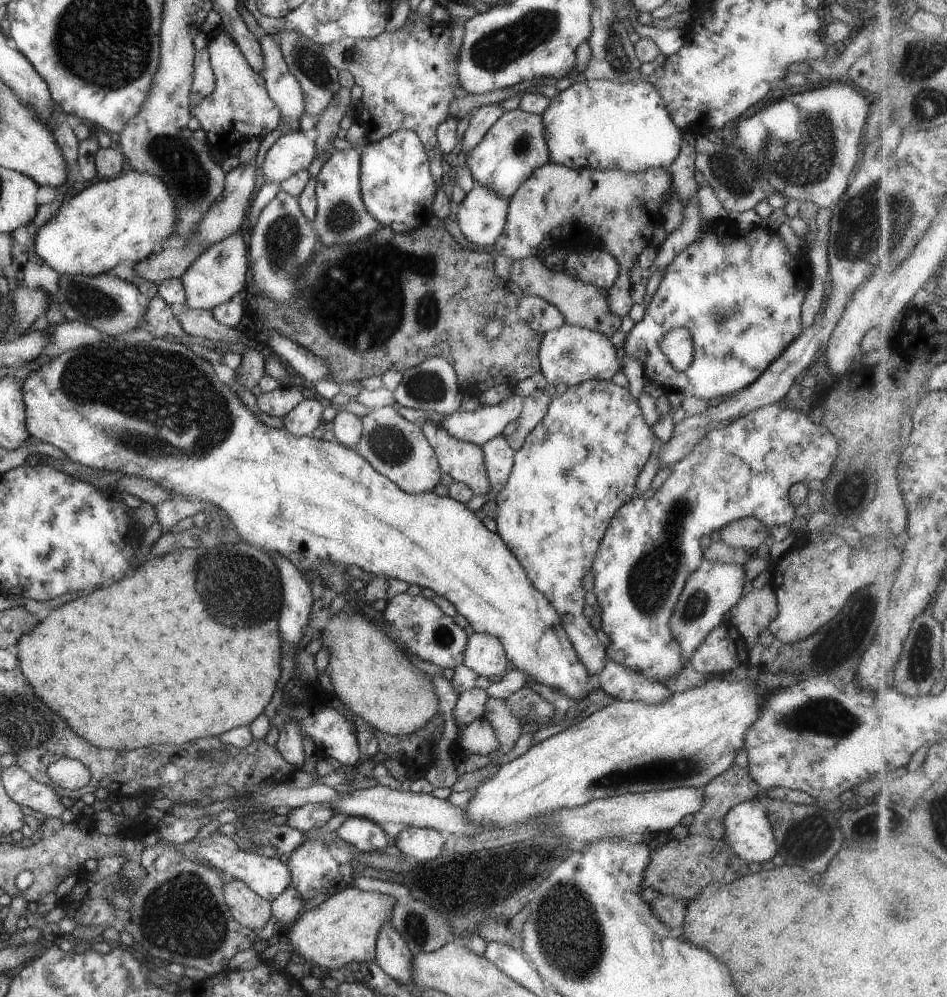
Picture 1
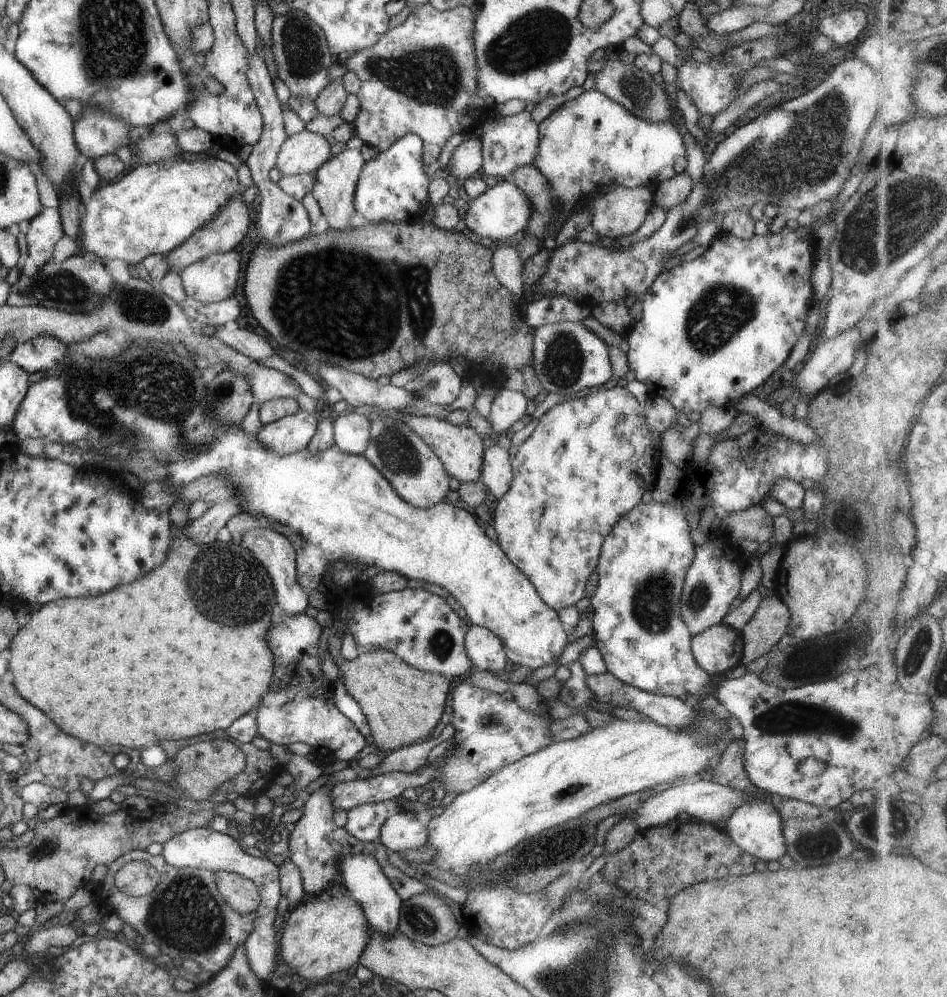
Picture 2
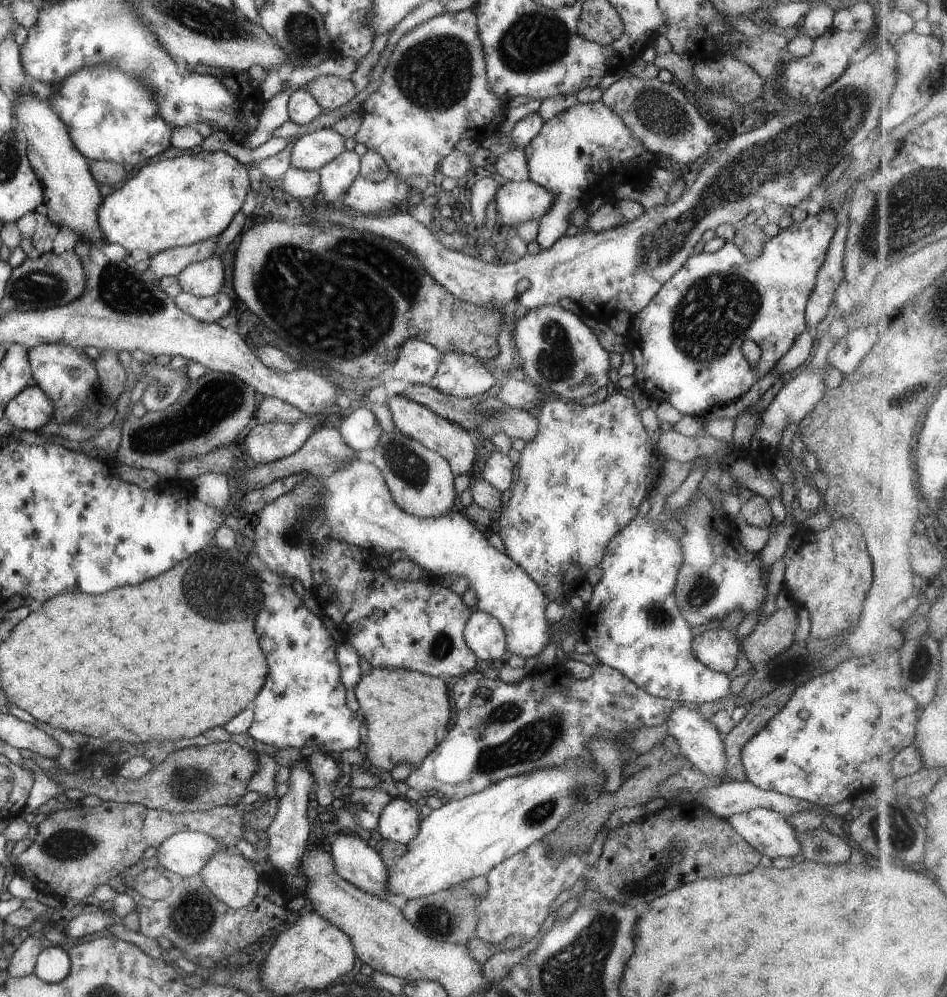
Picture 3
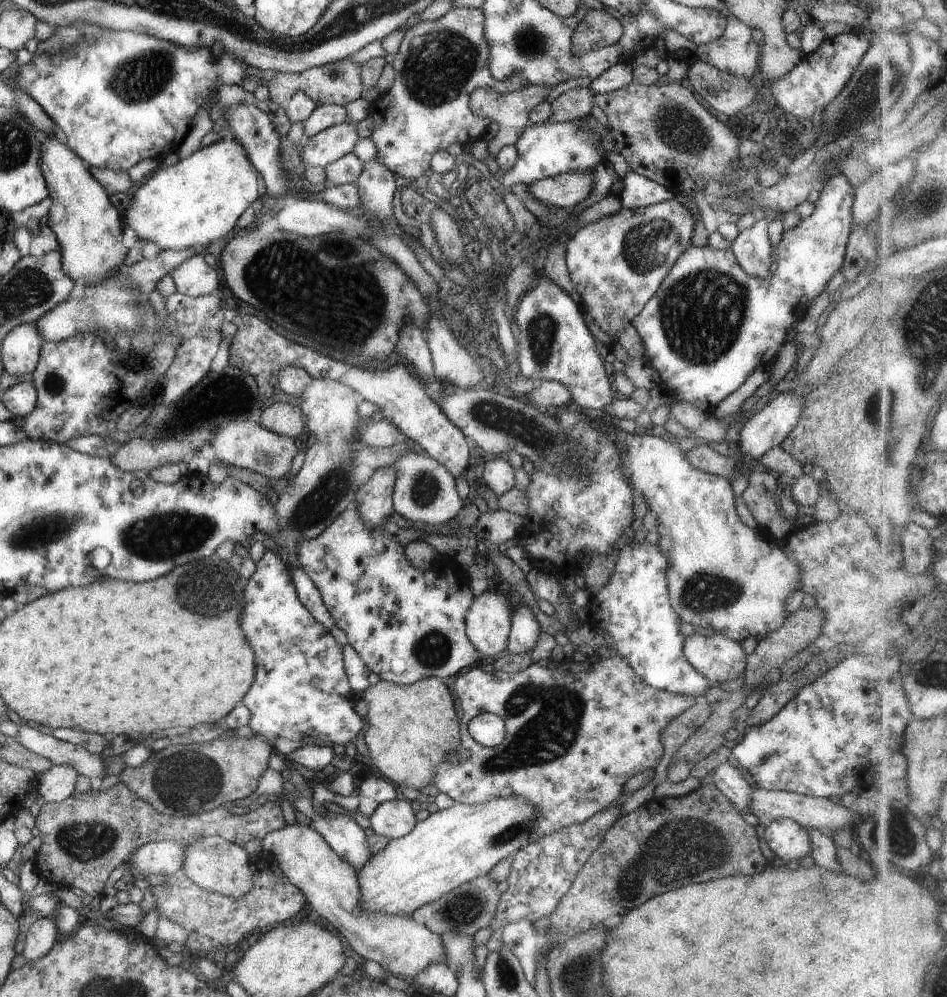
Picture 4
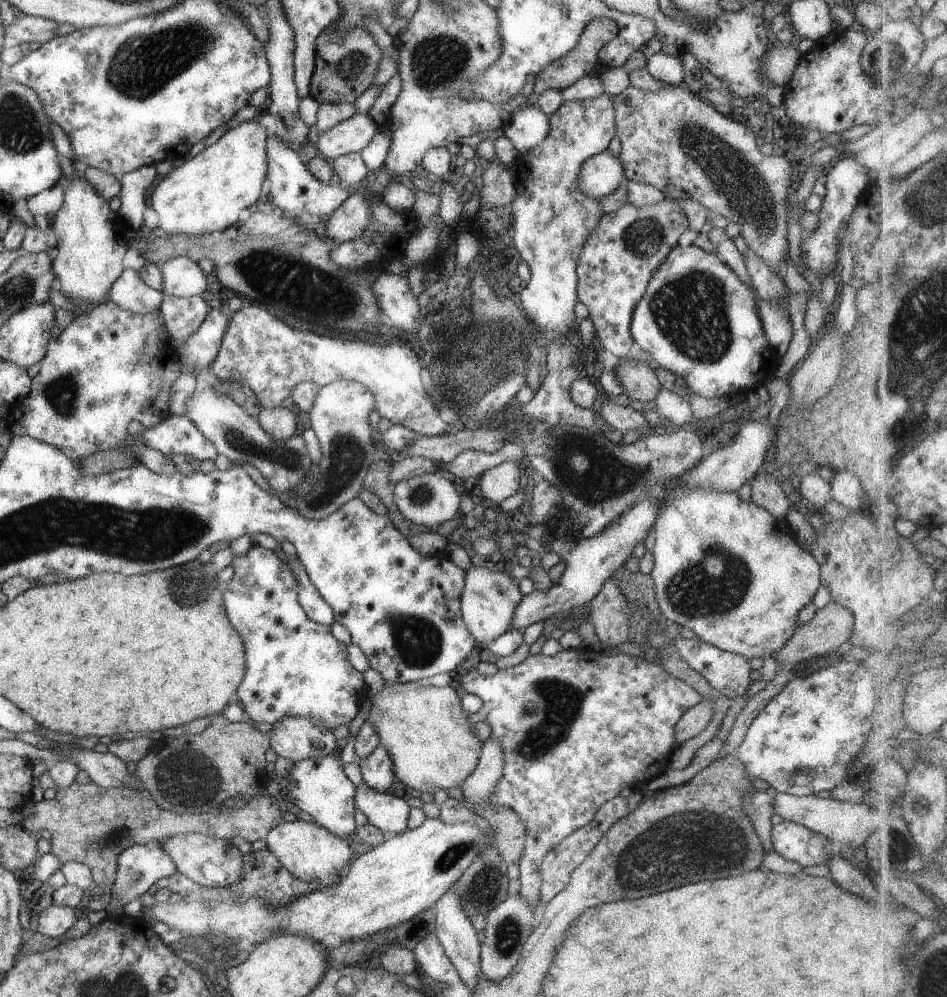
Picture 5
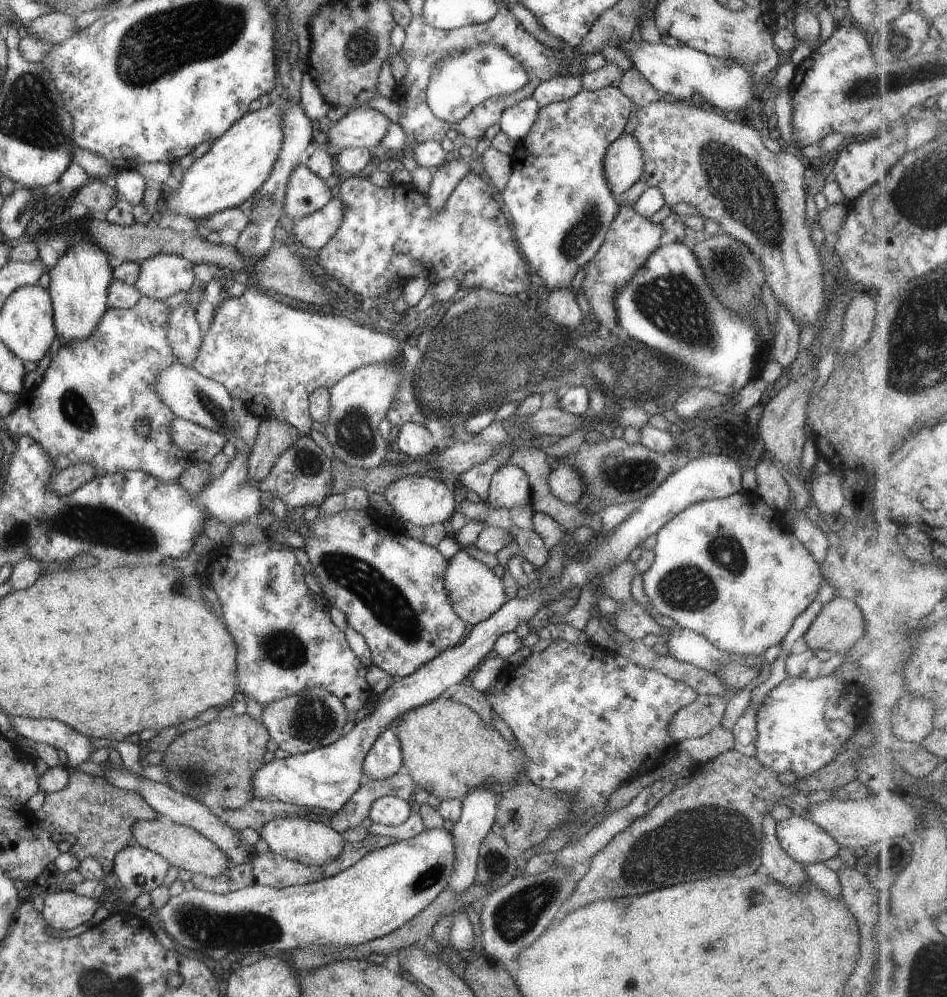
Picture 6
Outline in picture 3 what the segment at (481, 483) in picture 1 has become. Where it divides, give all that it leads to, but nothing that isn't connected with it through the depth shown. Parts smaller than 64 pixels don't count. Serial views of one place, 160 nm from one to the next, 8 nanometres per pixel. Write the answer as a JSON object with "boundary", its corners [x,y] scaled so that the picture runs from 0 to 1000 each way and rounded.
{"boundary":[[[415,396],[407,402],[412,411],[415,430],[423,432],[432,439],[440,442],[451,451],[464,455],[475,467],[478,477],[485,475],[499,476],[499,469],[504,461],[503,447],[499,436],[487,429],[484,425],[474,423],[468,418],[461,417],[456,411],[453,411],[446,405],[440,405],[426,396]]]}

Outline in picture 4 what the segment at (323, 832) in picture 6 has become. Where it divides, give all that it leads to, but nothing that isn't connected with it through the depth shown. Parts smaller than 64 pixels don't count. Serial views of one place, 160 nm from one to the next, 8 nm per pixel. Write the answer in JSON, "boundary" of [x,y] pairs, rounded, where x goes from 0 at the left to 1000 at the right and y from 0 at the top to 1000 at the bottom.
{"boundary":[[[315,825],[301,826],[293,832],[283,835],[276,842],[276,847],[277,857],[284,860],[296,871],[303,883],[321,897],[325,910],[331,911],[340,923],[345,923],[364,943],[367,943],[370,956],[379,964],[395,963],[410,978],[424,980],[431,984],[435,983],[451,966],[471,966],[465,939],[455,935],[449,928],[442,928],[429,919],[398,916],[391,918],[380,912],[376,873],[364,865],[327,828]]]}

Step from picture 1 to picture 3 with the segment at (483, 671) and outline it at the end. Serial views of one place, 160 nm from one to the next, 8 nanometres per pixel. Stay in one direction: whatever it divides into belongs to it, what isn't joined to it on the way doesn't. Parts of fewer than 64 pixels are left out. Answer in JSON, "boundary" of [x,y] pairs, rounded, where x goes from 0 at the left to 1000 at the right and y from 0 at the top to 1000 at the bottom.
{"boundary":[[[499,611],[488,635],[508,668],[524,668],[535,657],[531,629],[512,613]]]}

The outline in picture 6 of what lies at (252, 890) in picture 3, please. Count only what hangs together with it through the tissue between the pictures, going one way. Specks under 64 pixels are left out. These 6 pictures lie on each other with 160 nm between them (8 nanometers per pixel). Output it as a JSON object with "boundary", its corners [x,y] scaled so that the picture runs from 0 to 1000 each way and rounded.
{"boundary":[[[170,820],[146,822],[139,826],[139,839],[147,849],[171,859],[180,868],[200,873],[203,877],[230,880],[242,867],[238,856],[233,855],[220,841],[195,827],[188,827]]]}

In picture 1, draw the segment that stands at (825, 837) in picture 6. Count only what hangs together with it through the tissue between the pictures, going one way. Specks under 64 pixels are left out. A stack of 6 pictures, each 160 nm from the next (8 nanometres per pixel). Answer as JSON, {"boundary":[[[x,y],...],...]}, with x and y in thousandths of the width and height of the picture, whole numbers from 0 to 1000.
{"boundary":[[[788,800],[785,804],[773,808],[766,815],[762,825],[765,828],[765,839],[761,842],[787,865],[804,867],[808,863],[814,863],[820,857],[820,846],[818,845],[815,828],[805,802]]]}

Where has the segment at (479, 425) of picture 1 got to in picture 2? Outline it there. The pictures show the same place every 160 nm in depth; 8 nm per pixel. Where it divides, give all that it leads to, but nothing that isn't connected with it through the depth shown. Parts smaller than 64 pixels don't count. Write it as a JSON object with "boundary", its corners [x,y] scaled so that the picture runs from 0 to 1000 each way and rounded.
{"boundary":[[[527,387],[526,394],[520,399],[516,415],[512,419],[518,432],[516,436],[508,436],[508,440],[511,443],[532,441],[540,425],[556,414],[561,407],[561,402],[554,399],[552,394]]]}

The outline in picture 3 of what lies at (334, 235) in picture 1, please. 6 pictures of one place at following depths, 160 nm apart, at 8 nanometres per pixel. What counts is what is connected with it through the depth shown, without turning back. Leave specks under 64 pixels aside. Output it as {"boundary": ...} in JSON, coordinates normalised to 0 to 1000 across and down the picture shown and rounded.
{"boundary":[[[360,151],[352,160],[336,169],[337,192],[341,195],[341,204],[352,206],[366,191],[370,183],[378,176],[380,156],[373,151]]]}

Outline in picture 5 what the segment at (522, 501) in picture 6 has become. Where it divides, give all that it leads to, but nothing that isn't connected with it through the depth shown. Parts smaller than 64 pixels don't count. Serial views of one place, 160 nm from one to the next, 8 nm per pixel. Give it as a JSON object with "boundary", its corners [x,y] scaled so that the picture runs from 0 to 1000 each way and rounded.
{"boundary":[[[537,461],[511,471],[503,482],[511,504],[523,507],[544,495],[548,489],[548,472],[552,469],[551,464]]]}

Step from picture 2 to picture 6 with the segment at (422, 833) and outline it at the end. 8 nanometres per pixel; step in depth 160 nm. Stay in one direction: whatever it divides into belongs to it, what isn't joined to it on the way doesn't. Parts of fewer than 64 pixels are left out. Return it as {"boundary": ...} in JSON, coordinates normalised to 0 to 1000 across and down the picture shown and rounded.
{"boundary":[[[415,797],[402,798],[392,804],[389,819],[394,825],[419,828],[432,818],[432,803]]]}

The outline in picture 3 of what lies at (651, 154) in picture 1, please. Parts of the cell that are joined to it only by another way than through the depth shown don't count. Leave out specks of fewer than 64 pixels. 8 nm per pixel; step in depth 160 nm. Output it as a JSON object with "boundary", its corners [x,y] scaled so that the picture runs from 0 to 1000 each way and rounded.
{"boundary":[[[634,100],[617,104],[609,102],[584,118],[573,121],[567,134],[553,146],[552,152],[558,169],[556,179],[569,187],[574,187],[585,199],[582,209],[568,220],[569,227],[564,243],[567,243],[570,251],[580,249],[595,237],[601,227],[599,219],[606,209],[621,205],[633,195],[639,195],[645,185],[664,183],[668,185],[668,189],[677,190],[681,187],[684,177],[684,153],[664,132],[663,126],[660,126],[656,118]]]}

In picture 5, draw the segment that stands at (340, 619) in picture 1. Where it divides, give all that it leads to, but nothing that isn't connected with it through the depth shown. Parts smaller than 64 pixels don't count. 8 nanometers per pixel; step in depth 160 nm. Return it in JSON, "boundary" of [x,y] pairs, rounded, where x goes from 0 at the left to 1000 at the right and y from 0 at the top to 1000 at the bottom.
{"boundary":[[[408,686],[402,693],[388,689],[385,698],[392,703],[392,712],[386,722],[394,727],[399,746],[412,758],[417,780],[428,788],[456,797],[459,793],[483,788],[502,770],[509,744],[504,741],[502,731],[495,726],[495,716],[487,710],[483,697],[474,688],[438,688],[423,694],[412,694]]]}

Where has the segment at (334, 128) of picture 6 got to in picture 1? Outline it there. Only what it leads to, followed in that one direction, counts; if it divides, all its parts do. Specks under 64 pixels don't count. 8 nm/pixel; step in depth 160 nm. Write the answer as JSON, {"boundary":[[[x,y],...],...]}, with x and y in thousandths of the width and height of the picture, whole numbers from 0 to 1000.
{"boundary":[[[316,129],[299,133],[282,150],[276,164],[278,183],[288,182],[296,184],[298,181],[305,179],[309,174],[323,170],[333,156],[334,148],[328,134]]]}

